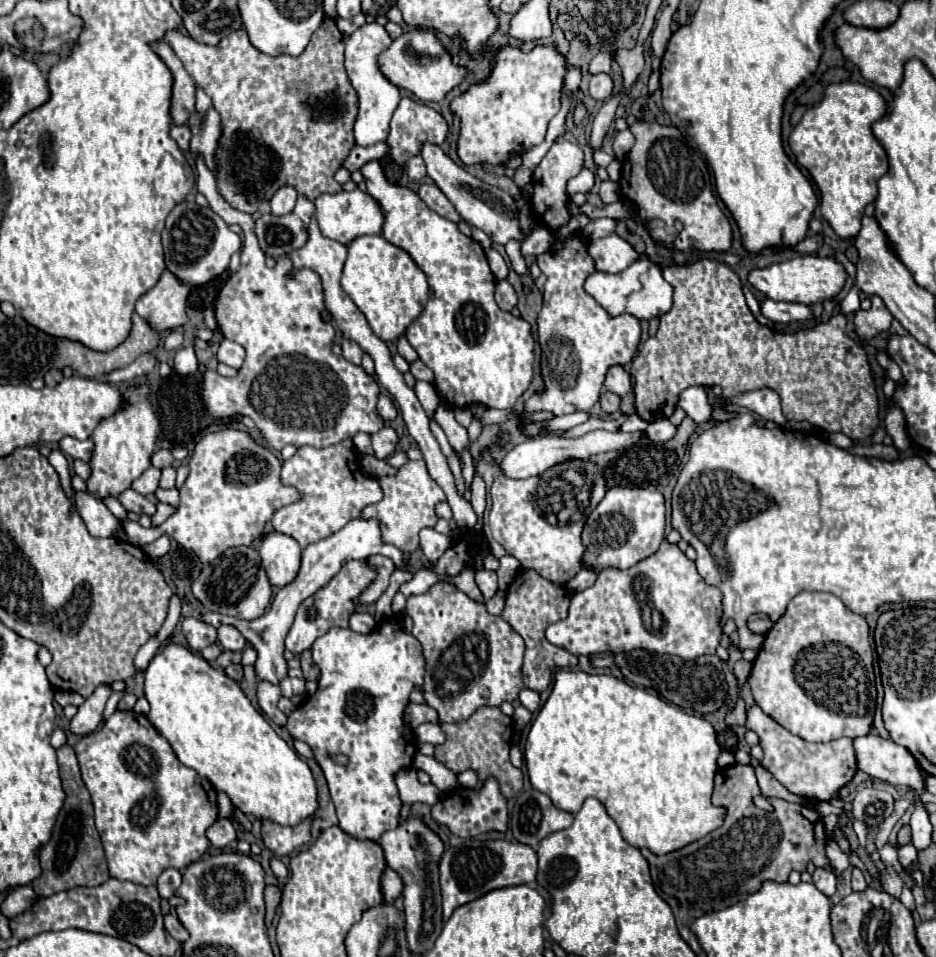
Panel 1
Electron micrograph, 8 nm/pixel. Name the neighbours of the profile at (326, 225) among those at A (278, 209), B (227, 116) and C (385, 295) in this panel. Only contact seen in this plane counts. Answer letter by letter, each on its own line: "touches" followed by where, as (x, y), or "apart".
A: apart
B: touches (326, 193)
C: touches (364, 235)

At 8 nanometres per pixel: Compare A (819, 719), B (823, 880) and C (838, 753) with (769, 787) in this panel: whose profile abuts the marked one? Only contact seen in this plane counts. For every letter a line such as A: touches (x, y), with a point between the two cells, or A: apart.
A: apart
B: apart
C: touches (781, 783)

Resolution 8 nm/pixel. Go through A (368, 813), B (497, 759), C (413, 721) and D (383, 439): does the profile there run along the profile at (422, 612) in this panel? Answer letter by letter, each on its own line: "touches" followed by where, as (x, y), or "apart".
A: touches (423, 657)
B: touches (471, 714)
C: touches (433, 709)
D: apart

